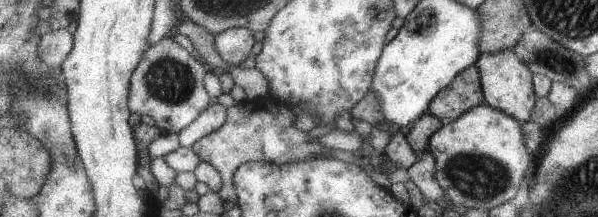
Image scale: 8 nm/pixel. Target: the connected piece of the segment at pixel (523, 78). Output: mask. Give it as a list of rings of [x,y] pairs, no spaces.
[[[513,48],[501,52],[481,54],[476,64],[482,75],[484,103],[505,111],[507,115],[515,117],[522,123],[529,122],[539,98],[534,85],[535,73],[531,71],[531,67],[515,53]]]

